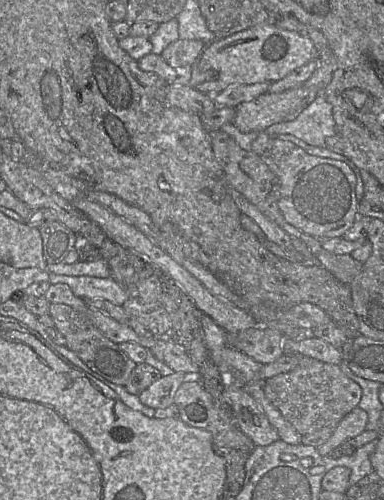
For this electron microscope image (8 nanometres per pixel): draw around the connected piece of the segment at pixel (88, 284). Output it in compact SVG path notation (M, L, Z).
M49 273L49 283L66 284L73 294L81 299L103 299L122 306L129 298L129 292L113 279L91 276L66 276Z

